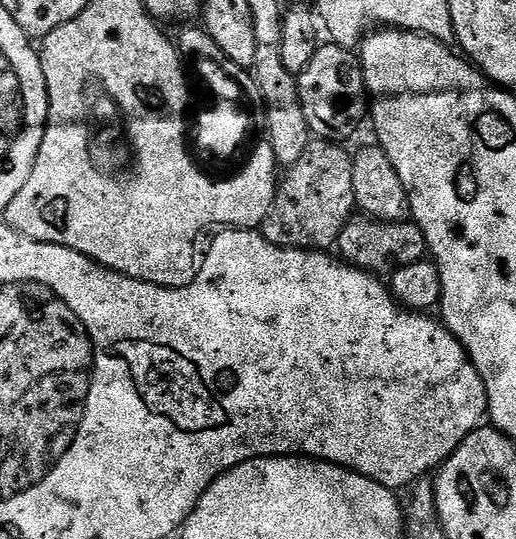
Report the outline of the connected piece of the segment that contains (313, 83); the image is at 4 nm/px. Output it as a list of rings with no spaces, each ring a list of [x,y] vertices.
[[[330,42],[319,47],[308,66],[297,77],[300,106],[304,106],[304,118],[308,118],[311,133],[319,140],[346,142],[346,139],[368,116],[368,93],[362,77],[359,57],[349,48],[339,48]]]

